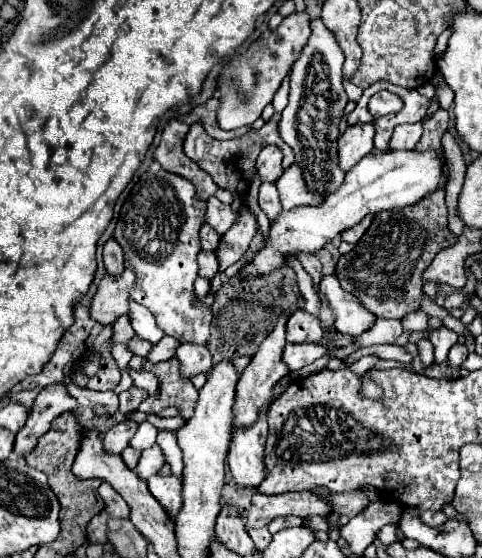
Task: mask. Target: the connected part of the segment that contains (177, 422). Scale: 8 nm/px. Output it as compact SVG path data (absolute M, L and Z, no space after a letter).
M148 417L148 421L154 425L154 427L160 427L160 429L175 430L182 428L185 424L183 418L181 419L158 419L158 417Z

